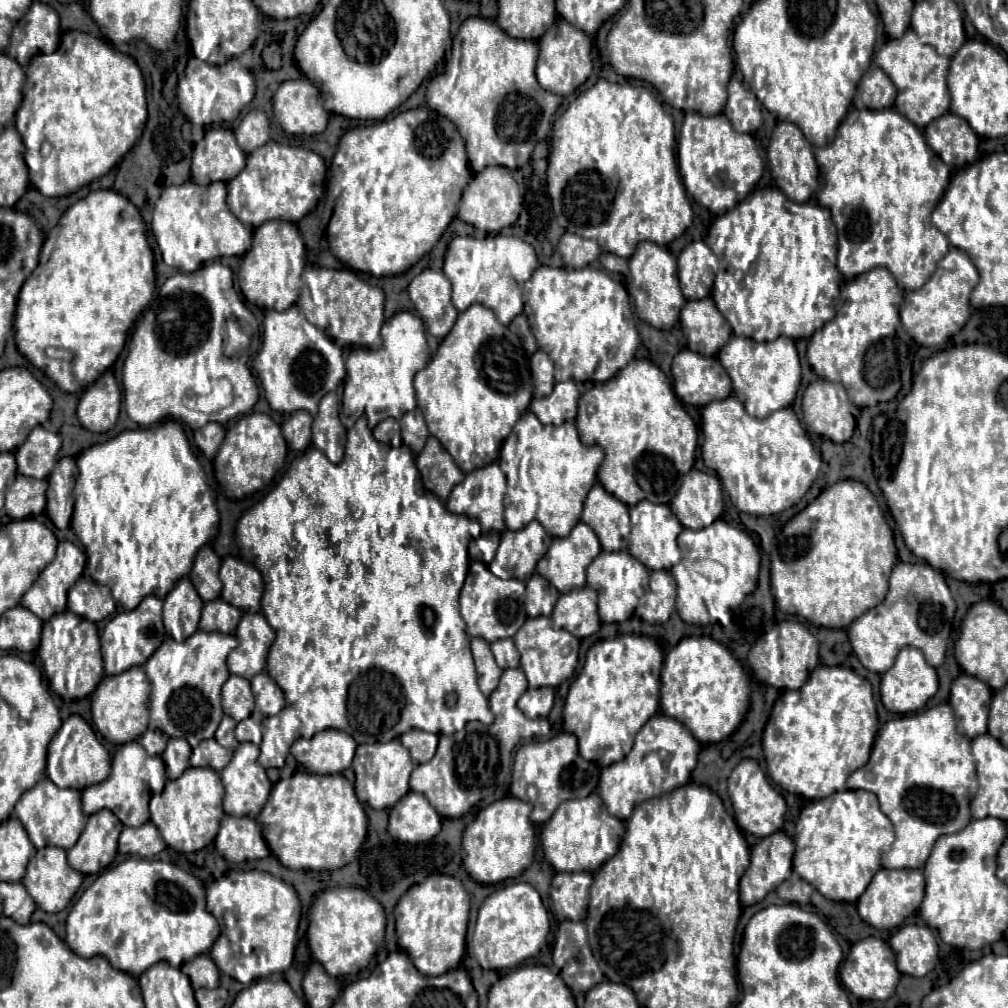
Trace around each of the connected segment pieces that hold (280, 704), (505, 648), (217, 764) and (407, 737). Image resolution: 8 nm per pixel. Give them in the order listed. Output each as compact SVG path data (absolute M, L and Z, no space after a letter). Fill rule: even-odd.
M262 670L260 674L256 674L252 680L252 692L254 692L254 698L256 698L256 706L260 710L260 714L264 716L274 716L278 714L284 706L286 706L286 700L284 700L284 692L278 688L278 684L268 676L266 670Z
M496 640L494 644L490 644L492 648L492 654L496 658L496 664L506 670L506 668L518 668L520 664L520 656L518 656L518 650L514 646L514 640Z
M214 738L202 740L198 748L192 750L190 756L190 766L208 766L216 772L220 772L228 762L230 762L232 752L228 748L222 748Z
M408 730L406 734L400 736L400 742L408 748L412 760L416 764L422 764L434 756L438 736L432 732L424 732L424 730Z

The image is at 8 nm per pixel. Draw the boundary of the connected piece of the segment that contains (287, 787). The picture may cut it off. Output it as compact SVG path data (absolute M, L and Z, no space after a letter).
M296 772L294 776L276 782L256 820L262 826L264 840L272 854L290 870L334 870L346 866L358 855L368 824L352 782L348 782L342 774L318 775L310 772Z

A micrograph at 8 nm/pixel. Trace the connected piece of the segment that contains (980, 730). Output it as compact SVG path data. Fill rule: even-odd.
M960 674L950 688L950 706L956 712L958 732L966 738L986 734L992 690L970 674Z

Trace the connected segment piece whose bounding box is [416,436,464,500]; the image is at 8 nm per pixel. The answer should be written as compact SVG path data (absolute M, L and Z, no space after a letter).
M430 436L424 450L416 458L424 486L434 492L440 500L446 500L452 488L464 480L464 472L454 464L452 456L442 448L442 444Z

